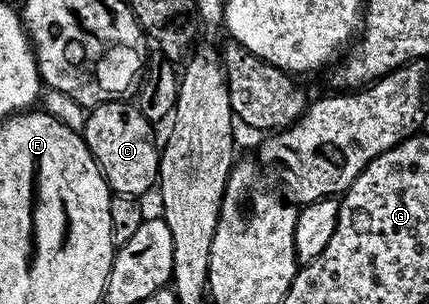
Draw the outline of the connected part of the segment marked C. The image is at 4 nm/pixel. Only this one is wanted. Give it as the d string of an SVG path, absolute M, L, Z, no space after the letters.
M116 99L90 106L87 122L81 130L83 142L89 147L93 159L99 164L103 178L116 193L128 193L142 198L156 188L159 179L160 146L155 145L156 126L141 115L134 100Z

